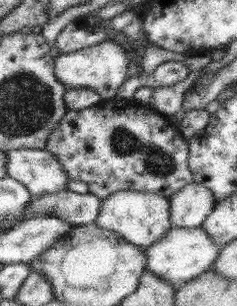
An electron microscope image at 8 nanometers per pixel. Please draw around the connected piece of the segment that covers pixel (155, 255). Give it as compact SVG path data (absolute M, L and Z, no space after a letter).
M171 227L156 243L145 248L147 254L145 270L154 273L170 284L174 284L174 286L178 286L210 269L219 250L220 247L208 237L208 233L204 233L202 227Z

